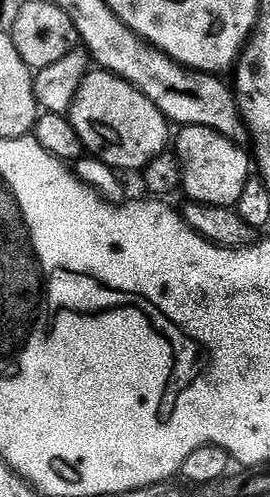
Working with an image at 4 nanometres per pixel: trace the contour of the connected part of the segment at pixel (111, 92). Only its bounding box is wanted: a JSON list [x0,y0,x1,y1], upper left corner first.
[68,72,172,171]

